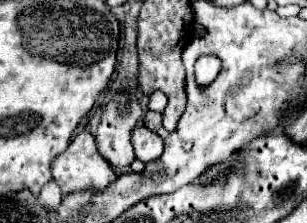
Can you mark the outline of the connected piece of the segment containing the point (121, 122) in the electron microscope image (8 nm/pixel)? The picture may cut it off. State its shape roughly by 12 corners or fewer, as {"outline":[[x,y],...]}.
{"outline":[[115,94],[95,136],[99,154],[127,168],[141,116],[133,96]]}

